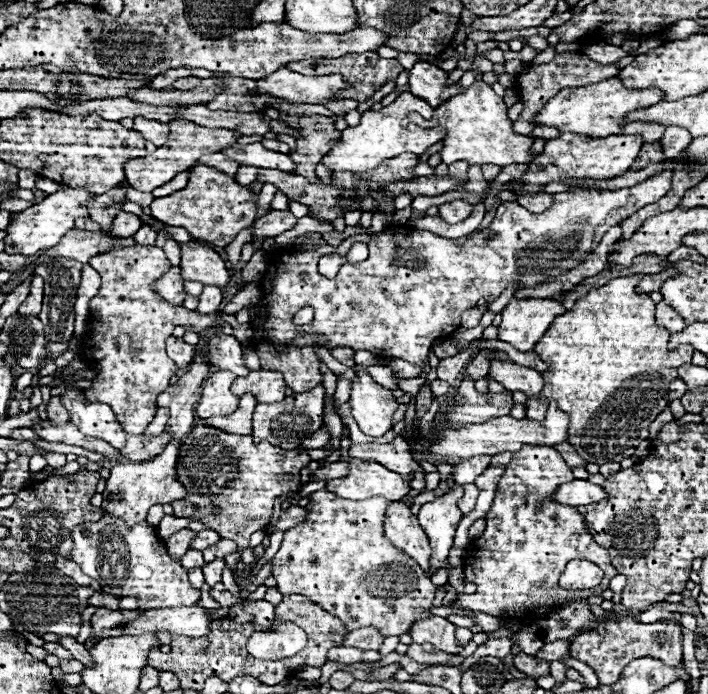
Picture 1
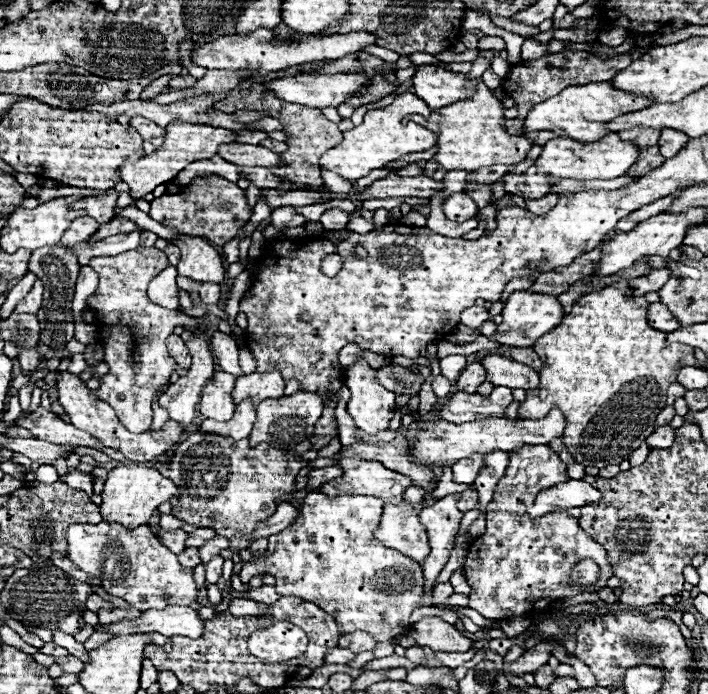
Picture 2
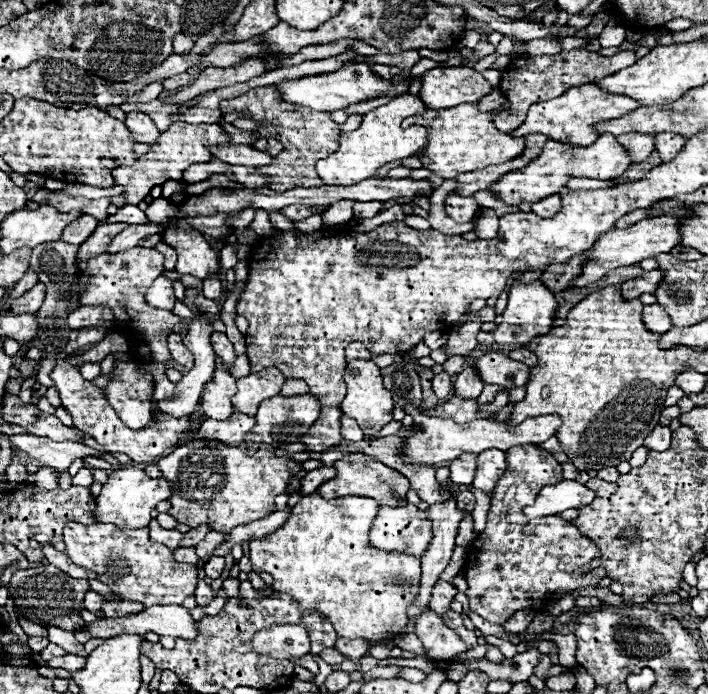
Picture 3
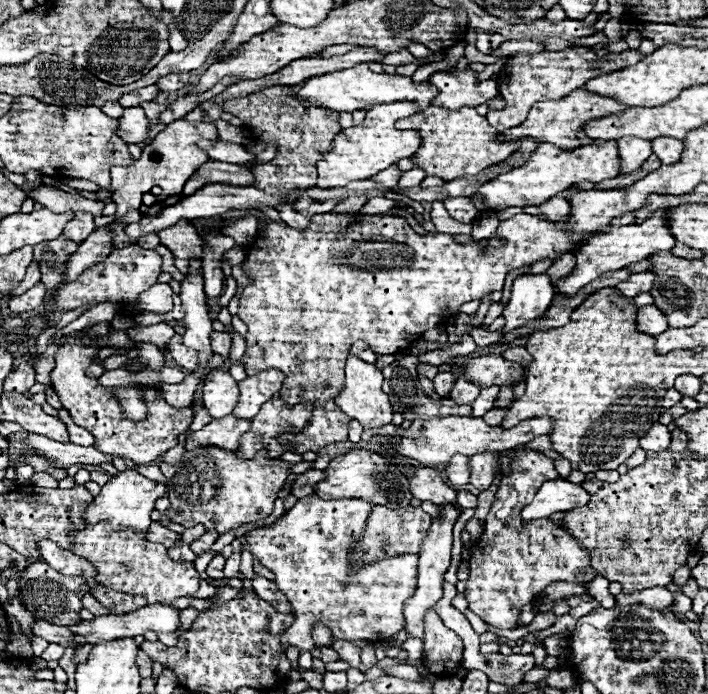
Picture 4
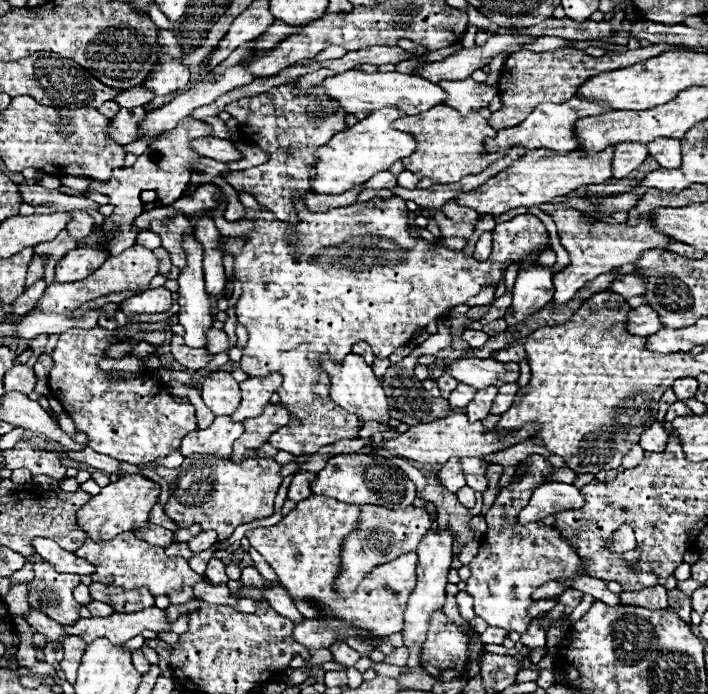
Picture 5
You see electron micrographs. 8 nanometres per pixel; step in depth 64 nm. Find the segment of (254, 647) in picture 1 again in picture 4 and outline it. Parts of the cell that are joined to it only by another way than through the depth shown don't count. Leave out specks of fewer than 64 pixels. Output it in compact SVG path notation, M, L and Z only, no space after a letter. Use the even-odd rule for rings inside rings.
M310 494L298 500L274 526L256 528L246 534L252 554L276 574L274 582L296 608L294 624L282 634L284 644L314 648L312 628L322 620L334 640L388 640L404 628L402 608L416 590L418 554L402 554L366 564L348 582L350 546L362 536L370 508L372 504L362 500L322 500ZM312 610L320 610L320 616Z

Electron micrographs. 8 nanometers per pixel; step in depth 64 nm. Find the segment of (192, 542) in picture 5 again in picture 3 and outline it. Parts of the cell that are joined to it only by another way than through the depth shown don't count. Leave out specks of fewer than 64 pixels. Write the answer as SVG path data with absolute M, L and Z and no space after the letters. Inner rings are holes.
M210 530L210 532L206 534L206 538L204 538L204 540L200 540L200 544L196 544L196 546L194 546L194 548L196 548L196 554L198 554L202 560L210 558L210 556L212 556L212 552L222 544L222 540L224 540L224 534Z

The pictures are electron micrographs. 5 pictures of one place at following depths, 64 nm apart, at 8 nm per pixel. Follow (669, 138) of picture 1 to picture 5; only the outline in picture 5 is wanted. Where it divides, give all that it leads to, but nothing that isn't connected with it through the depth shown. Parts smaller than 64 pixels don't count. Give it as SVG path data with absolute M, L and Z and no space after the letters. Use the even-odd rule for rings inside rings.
M654 140L646 146L650 156L662 166L662 168L680 168L682 166L682 154L680 154L680 140Z

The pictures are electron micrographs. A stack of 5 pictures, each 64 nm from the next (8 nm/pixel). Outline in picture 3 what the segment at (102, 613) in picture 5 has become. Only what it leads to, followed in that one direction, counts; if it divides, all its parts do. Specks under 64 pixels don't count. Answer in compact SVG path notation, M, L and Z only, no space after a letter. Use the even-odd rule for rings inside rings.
M88 590L86 596L84 596L84 608L90 610L90 612L94 612L94 614L102 614L100 606L102 606L102 596L96 594L96 592L92 592L92 590Z

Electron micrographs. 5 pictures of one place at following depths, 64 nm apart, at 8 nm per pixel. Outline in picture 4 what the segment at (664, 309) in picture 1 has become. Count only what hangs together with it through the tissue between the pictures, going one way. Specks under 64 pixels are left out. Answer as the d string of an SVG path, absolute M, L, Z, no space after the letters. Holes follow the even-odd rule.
M650 304L650 306L642 306L638 310L636 328L638 328L638 332L656 336L656 334L660 334L660 332L664 332L668 328L668 322L664 320L662 312Z

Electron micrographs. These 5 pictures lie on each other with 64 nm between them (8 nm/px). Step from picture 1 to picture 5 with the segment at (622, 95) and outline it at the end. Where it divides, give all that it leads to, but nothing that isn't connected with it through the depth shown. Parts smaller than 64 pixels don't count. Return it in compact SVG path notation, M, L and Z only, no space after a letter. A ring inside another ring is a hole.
M574 96L572 100L564 102L564 104L552 104L552 102L544 102L544 104L538 104L534 108L534 112L518 126L514 128L504 128L500 130L494 138L488 138L484 140L484 150L486 152L506 152L510 148L516 148L516 146L522 146L526 150L536 150L536 148L548 148L548 150L554 150L554 152L572 152L576 150L576 142L574 142L574 136L572 136L572 128L574 128L574 120L578 118L586 118L586 116L598 116L598 114L604 114L608 112L608 108L596 104L596 102L588 102L588 100L580 100L578 96Z

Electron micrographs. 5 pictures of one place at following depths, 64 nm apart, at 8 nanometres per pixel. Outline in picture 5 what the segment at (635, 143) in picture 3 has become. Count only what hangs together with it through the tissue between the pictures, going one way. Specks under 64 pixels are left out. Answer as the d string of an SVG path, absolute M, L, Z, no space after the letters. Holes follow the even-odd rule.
M618 144L614 148L612 160L612 178L626 178L632 170L636 170L648 158L648 150L644 144Z

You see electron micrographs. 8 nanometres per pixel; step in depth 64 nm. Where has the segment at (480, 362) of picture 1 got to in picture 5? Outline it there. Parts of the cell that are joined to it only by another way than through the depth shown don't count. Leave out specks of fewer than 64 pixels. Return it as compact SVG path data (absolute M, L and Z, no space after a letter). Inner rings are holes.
M458 384L456 390L452 390L452 394L448 396L450 408L452 408L452 410L466 408L468 402L474 398L474 394L476 394L476 388L468 388L468 384Z

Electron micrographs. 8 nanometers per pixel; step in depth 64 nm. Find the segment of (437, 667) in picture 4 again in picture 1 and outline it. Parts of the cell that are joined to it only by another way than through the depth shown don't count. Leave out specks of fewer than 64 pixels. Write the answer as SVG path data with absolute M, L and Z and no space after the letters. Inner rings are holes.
M430 616L424 620L418 620L410 628L410 636L416 644L430 642L436 650L460 654L464 650L464 642L456 640L456 626L440 616Z

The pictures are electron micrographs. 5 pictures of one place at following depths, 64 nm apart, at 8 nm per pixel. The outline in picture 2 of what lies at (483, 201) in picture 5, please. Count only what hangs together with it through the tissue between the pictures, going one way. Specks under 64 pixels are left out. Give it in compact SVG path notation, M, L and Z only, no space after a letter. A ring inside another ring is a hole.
M606 134L598 142L580 144L570 138L552 138L546 142L542 154L524 174L506 174L504 176L504 190L506 194L520 196L524 200L538 200L552 192L552 186L558 184L562 178L576 178L576 180L592 180L592 178L618 178L628 172L628 168L638 160L638 148L632 142L624 142L618 134Z

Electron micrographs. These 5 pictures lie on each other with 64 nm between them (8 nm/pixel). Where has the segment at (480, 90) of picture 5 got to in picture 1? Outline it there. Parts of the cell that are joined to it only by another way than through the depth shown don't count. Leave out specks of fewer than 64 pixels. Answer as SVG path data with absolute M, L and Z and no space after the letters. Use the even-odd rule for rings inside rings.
M416 62L408 70L408 78L410 78L410 82L408 82L410 92L414 96L420 96L422 100L426 100L432 108L438 108L452 96L458 96L466 90L460 86L460 82L448 84L448 72L440 70L434 64L428 64L428 62Z

